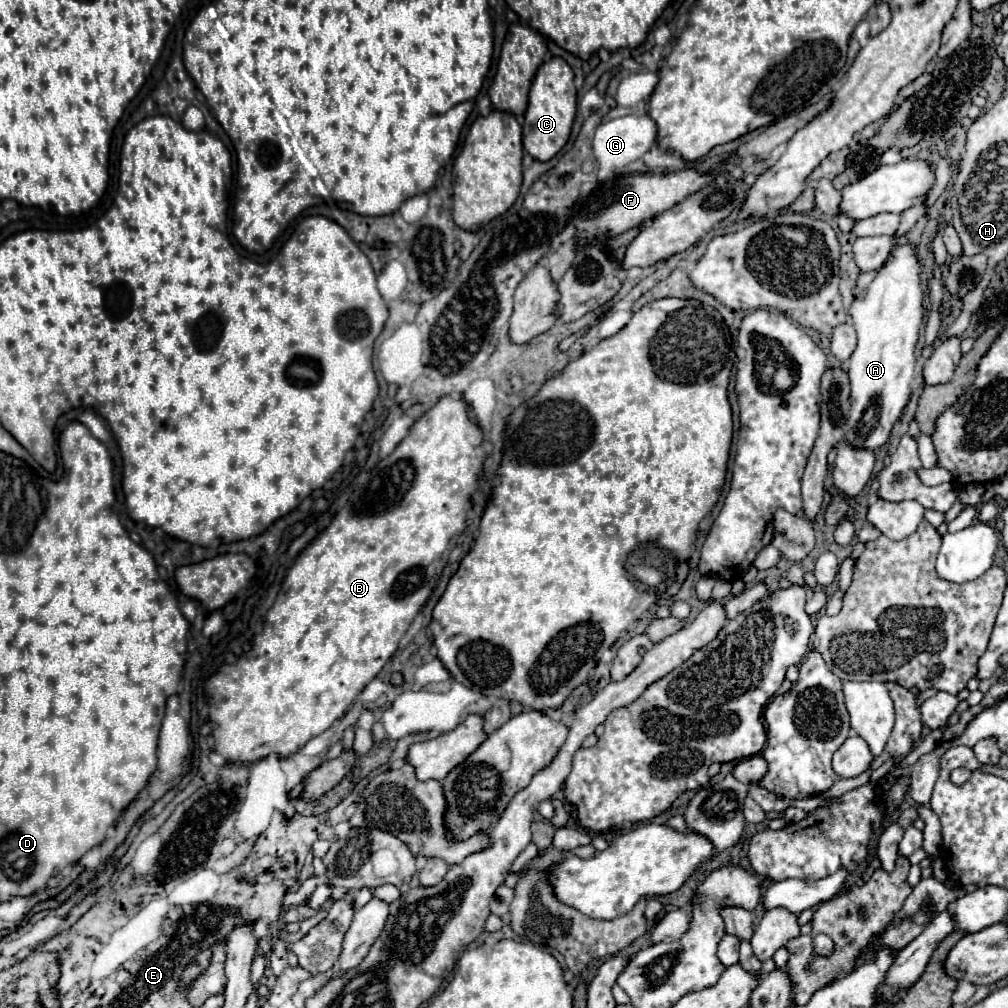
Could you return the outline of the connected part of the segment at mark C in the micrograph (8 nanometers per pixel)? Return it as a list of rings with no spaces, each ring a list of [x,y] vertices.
[[[563,58],[543,62],[533,78],[523,124],[523,148],[537,162],[549,162],[569,142],[571,126],[577,116],[577,88],[573,80],[575,76]]]

